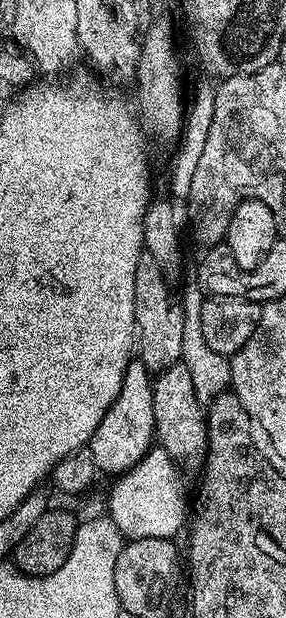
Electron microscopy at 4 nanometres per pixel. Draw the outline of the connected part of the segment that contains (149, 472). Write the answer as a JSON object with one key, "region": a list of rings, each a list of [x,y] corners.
{"region":[[[160,447],[150,448],[148,453],[143,455],[143,459],[134,467],[129,470],[127,473],[120,474],[120,477],[116,480],[118,481],[113,490],[109,493],[109,509],[107,509],[107,515],[112,518],[113,522],[119,527],[121,533],[129,539],[173,539],[178,535],[177,532],[184,530],[187,525],[187,517],[185,521],[185,481],[181,478],[182,470],[179,468],[176,461],[173,460],[173,457],[167,452],[166,449]]]}

